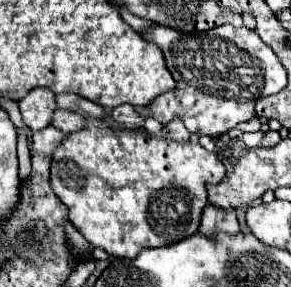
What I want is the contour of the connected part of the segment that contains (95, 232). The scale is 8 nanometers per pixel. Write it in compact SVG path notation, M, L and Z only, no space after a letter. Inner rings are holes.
M87 116L87 128L69 134L69 138L55 150L51 186L67 206L69 222L91 246L103 248L115 258L135 258L143 248L169 246L195 234L199 230L201 212L207 206L207 184L219 184L225 174L227 170L217 154L205 150L201 144L179 144L127 126L113 128L109 120Z

